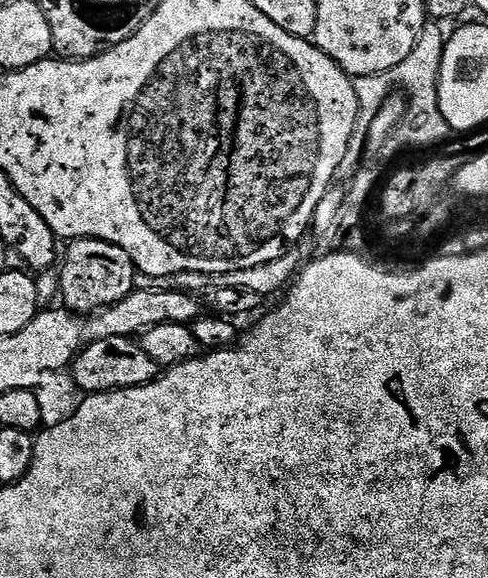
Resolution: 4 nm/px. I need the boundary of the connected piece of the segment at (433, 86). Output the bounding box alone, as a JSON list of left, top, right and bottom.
[355,23,450,145]

